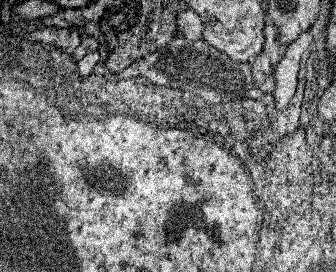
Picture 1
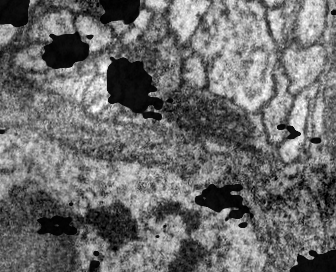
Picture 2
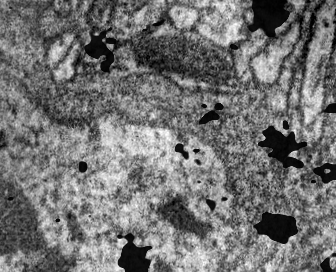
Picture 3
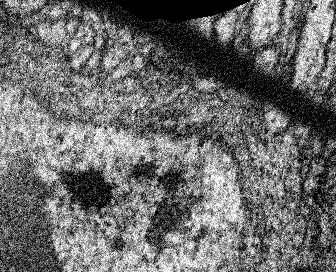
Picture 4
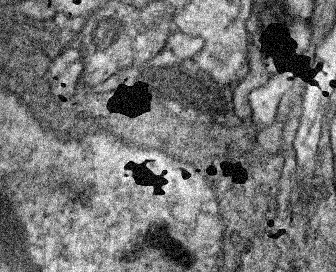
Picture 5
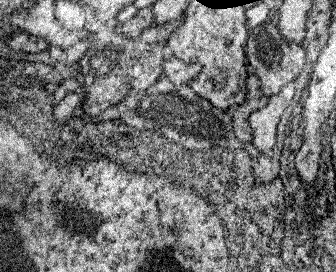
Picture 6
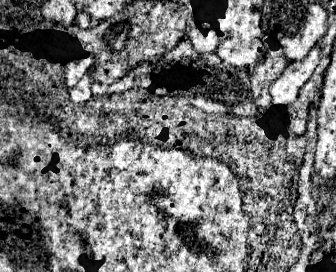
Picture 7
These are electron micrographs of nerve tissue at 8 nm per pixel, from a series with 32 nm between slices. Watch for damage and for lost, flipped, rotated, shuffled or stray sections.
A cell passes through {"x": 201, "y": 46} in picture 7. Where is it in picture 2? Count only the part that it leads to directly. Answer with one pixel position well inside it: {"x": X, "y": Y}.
{"x": 194, "y": 74}

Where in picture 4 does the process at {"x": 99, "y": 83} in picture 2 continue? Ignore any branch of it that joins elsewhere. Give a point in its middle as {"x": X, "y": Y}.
{"x": 85, "y": 34}

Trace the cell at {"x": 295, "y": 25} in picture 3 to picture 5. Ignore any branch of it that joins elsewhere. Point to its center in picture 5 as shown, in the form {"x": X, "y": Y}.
{"x": 264, "y": 102}

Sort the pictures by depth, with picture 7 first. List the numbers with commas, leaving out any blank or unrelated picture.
7, 3, 5, 6, 1, 4, 2

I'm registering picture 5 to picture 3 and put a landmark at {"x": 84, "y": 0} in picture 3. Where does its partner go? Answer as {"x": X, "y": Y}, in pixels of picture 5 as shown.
{"x": 89, "y": 20}

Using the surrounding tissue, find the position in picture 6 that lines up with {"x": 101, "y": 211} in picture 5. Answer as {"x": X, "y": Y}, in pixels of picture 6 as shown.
{"x": 107, "y": 240}

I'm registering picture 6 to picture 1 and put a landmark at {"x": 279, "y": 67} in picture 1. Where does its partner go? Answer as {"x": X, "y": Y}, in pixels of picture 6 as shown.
{"x": 258, "y": 119}

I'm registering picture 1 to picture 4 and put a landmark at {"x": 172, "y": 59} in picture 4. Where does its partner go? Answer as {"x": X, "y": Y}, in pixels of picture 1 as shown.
{"x": 176, "y": 70}

